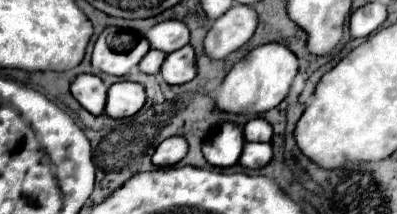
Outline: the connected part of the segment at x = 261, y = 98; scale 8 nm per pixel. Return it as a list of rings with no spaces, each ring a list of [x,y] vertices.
[[[264,44],[262,48],[254,48],[240,62],[236,62],[224,78],[214,94],[214,108],[228,114],[264,114],[286,98],[296,72],[298,58],[280,44]]]

